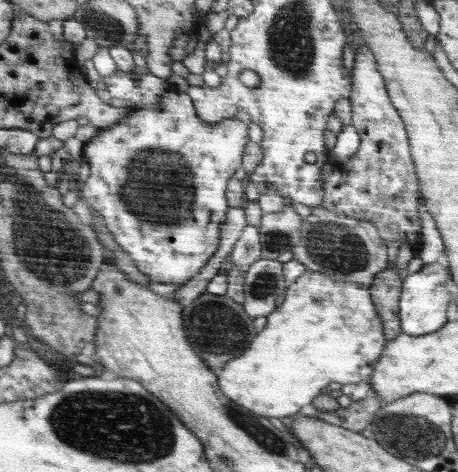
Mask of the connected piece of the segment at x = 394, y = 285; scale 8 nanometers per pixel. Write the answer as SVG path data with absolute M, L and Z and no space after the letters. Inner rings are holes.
M389 264L369 286L371 298L375 300L376 310L384 322L384 334L390 343L402 332L399 316L399 300L403 290L403 283L397 273L396 266L389 268Z

